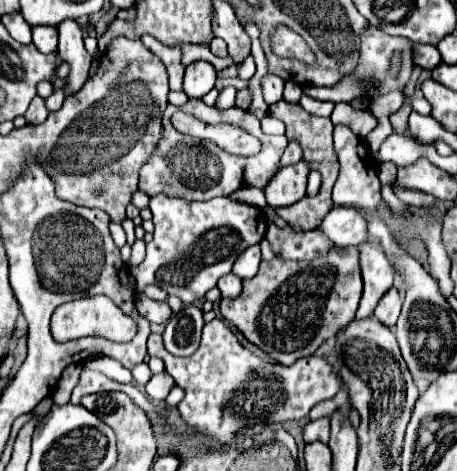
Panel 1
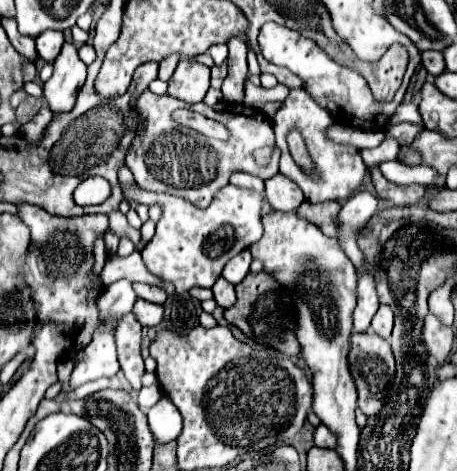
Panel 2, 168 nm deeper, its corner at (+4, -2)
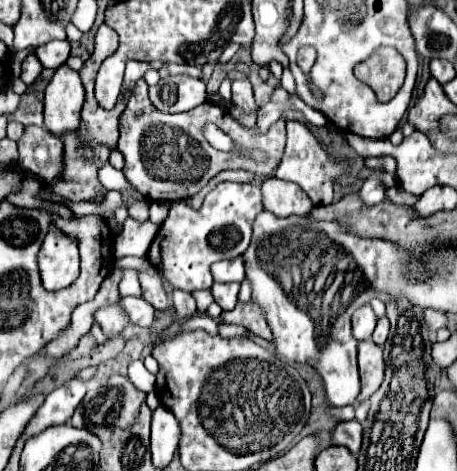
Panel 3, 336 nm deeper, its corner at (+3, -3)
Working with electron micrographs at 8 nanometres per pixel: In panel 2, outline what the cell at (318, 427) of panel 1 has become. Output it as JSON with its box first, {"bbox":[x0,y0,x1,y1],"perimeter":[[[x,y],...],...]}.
{"bbox":[314,425,336,447],"perimeter":[[[318,425],[314,431],[314,445],[316,447],[336,447],[336,437],[332,437],[332,431],[326,425]]]}

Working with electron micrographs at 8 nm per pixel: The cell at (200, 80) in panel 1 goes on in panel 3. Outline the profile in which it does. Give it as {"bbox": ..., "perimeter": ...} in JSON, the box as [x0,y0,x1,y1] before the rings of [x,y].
{"bbox":[149,74,207,112],"perimeter":[[[181,74],[161,78],[155,86],[149,86],[149,98],[159,112],[187,112],[207,100],[205,84],[199,78]]]}

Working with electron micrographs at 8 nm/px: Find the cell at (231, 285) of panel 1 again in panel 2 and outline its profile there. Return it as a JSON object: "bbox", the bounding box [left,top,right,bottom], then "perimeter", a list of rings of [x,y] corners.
{"bbox":[212,277,236,309],"perimeter":[[[220,277],[220,279],[216,281],[216,285],[212,287],[212,291],[214,291],[214,301],[216,301],[220,307],[224,307],[224,309],[228,309],[228,307],[236,301],[234,285],[228,283],[224,277]]]}

